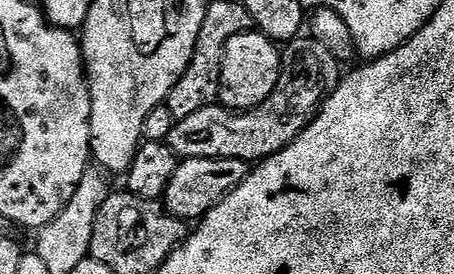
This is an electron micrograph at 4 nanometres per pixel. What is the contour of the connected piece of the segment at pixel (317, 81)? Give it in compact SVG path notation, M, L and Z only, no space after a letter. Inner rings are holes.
M309 35L295 37L281 50L281 54L280 79L276 83L272 95L268 95L268 99L264 99L264 103L260 103L254 109L241 111L228 109L221 103L215 103L208 107L200 107L200 111L195 111L193 115L177 118L168 142L175 155L180 159L188 157L192 159L240 159L247 163L257 163L265 157L271 157L284 151L284 147L288 147L288 143L297 139L318 117L318 112L322 110L322 104L329 99L339 81L342 80L344 73L343 70L338 70L340 62L332 55L332 51L328 51L328 47L324 47L324 43L316 43L316 39Z

